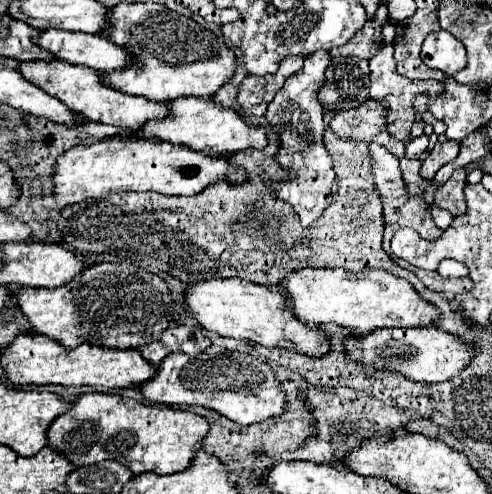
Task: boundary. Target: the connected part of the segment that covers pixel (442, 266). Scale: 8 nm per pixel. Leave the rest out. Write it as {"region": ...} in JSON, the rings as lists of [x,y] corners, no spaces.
{"region":[[[451,259],[442,260],[438,266],[437,272],[439,272],[443,278],[459,278],[469,274],[464,264]]]}

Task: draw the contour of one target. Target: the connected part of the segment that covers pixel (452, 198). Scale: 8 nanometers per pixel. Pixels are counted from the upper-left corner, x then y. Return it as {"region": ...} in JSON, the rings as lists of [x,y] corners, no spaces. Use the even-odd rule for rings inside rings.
{"region":[[[459,168],[453,172],[453,176],[445,182],[445,186],[437,188],[435,192],[435,206],[449,210],[455,214],[465,214],[465,194],[463,188],[467,184],[467,170]]]}

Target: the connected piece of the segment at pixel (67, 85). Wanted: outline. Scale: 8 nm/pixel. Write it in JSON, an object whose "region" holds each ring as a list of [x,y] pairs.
{"region":[[[53,60],[53,62],[25,62],[19,64],[21,74],[37,84],[41,90],[45,90],[49,96],[59,98],[63,104],[67,104],[73,112],[85,116],[91,122],[101,122],[109,126],[121,126],[127,130],[139,130],[151,120],[167,118],[169,108],[163,102],[151,102],[141,96],[131,96],[121,90],[113,90],[109,84],[105,84],[105,76],[97,70],[91,70],[87,66],[73,66],[69,62]]]}

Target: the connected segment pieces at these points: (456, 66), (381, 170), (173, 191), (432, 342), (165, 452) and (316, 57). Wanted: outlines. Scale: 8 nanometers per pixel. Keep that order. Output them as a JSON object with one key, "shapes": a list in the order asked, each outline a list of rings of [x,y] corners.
{"shapes":[[[[437,30],[429,34],[421,48],[421,60],[429,68],[441,70],[447,76],[453,76],[457,74],[457,70],[463,70],[465,58],[465,46],[461,46],[461,42],[457,42],[457,38],[453,38],[447,30]]],[[[371,144],[371,150],[373,150],[373,160],[375,160],[375,184],[377,184],[377,190],[381,194],[381,202],[383,202],[383,216],[385,216],[385,236],[383,236],[383,250],[393,258],[393,252],[389,248],[389,242],[391,242],[391,236],[399,230],[399,228],[413,228],[421,234],[421,238],[427,238],[427,240],[435,240],[441,236],[441,230],[435,226],[433,218],[431,218],[431,212],[429,212],[429,204],[423,200],[423,198],[415,198],[415,196],[409,196],[407,190],[405,190],[405,182],[401,178],[401,172],[399,172],[399,162],[397,158],[393,158],[391,154],[385,152],[385,148],[381,148],[379,144]]],[[[109,138],[103,142],[95,142],[91,146],[75,146],[59,156],[55,164],[55,200],[61,206],[75,204],[87,198],[101,198],[113,192],[159,192],[167,196],[193,196],[201,190],[209,188],[213,182],[229,182],[229,184],[243,184],[247,178],[243,168],[235,168],[223,156],[205,156],[189,146],[175,146],[165,140],[157,138]]],[[[381,328],[367,336],[349,338],[345,342],[347,354],[365,364],[389,372],[399,372],[415,382],[445,382],[455,378],[471,362],[475,350],[471,350],[463,338],[453,336],[441,328]]],[[[99,392],[83,394],[71,410],[61,414],[51,424],[47,440],[53,450],[65,454],[77,466],[115,460],[129,466],[133,474],[175,474],[191,466],[207,432],[209,422],[191,410],[155,408],[127,396]]],[[[319,50],[319,52],[313,52],[311,56],[307,56],[303,68],[285,80],[283,88],[275,94],[275,98],[269,102],[267,112],[265,112],[269,124],[273,124],[273,128],[281,134],[281,148],[279,148],[277,160],[281,162],[283,168],[293,170],[297,174],[297,178],[293,182],[273,182],[267,174],[263,178],[267,178],[265,184],[281,200],[285,200],[293,206],[293,210],[299,214],[299,220],[303,226],[313,224],[323,214],[325,206],[329,206],[331,184],[335,180],[333,162],[323,144],[323,132],[325,132],[323,108],[317,98],[317,90],[325,82],[325,70],[327,70],[329,62],[331,62],[331,58],[329,58],[327,50]]]]}

